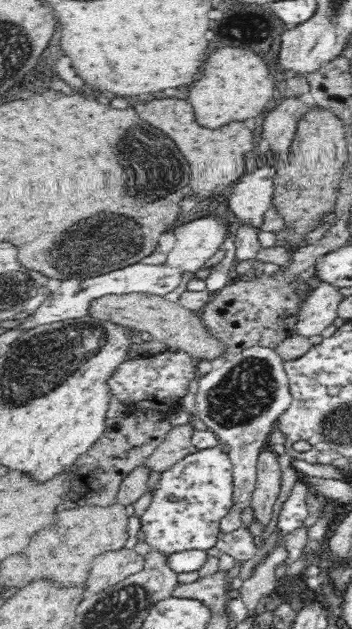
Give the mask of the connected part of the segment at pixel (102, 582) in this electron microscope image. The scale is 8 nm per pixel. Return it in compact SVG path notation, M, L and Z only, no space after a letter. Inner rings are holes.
M126 547L97 555L84 583L85 593L100 594L111 590L119 581L136 574L143 565L143 556Z

